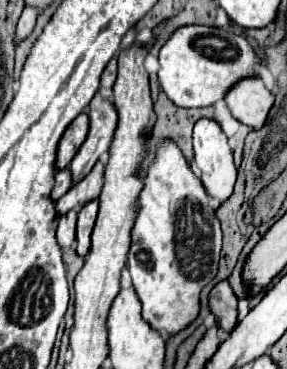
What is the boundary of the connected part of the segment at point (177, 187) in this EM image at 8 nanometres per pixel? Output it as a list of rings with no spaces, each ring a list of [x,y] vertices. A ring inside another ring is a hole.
[[[161,142],[155,162],[149,166],[145,188],[139,194],[139,214],[133,226],[133,244],[127,256],[127,268],[133,278],[133,288],[143,304],[143,318],[163,336],[173,336],[187,328],[199,314],[201,290],[215,278],[219,270],[221,252],[221,228],[211,206],[209,194],[201,186],[201,180],[191,172],[181,150],[173,142]]]

